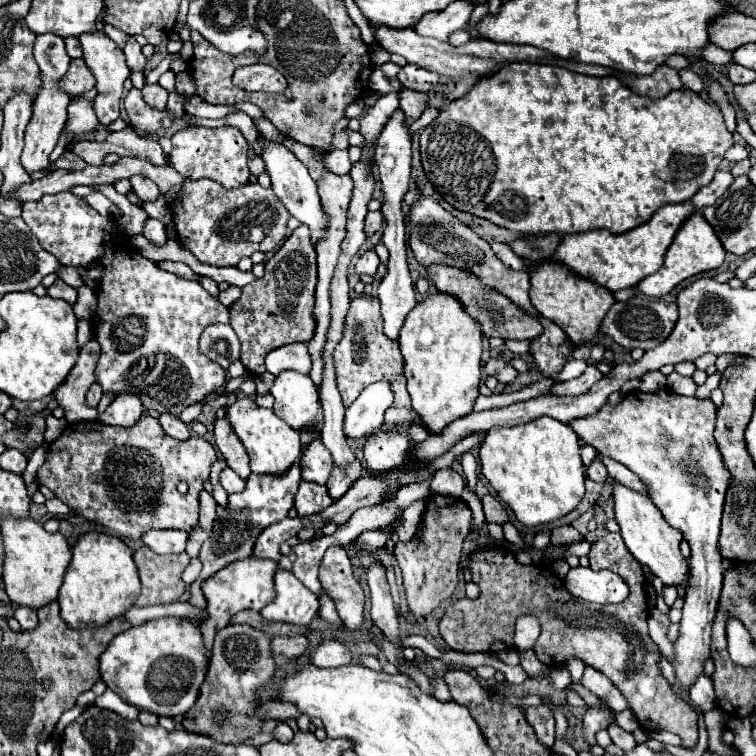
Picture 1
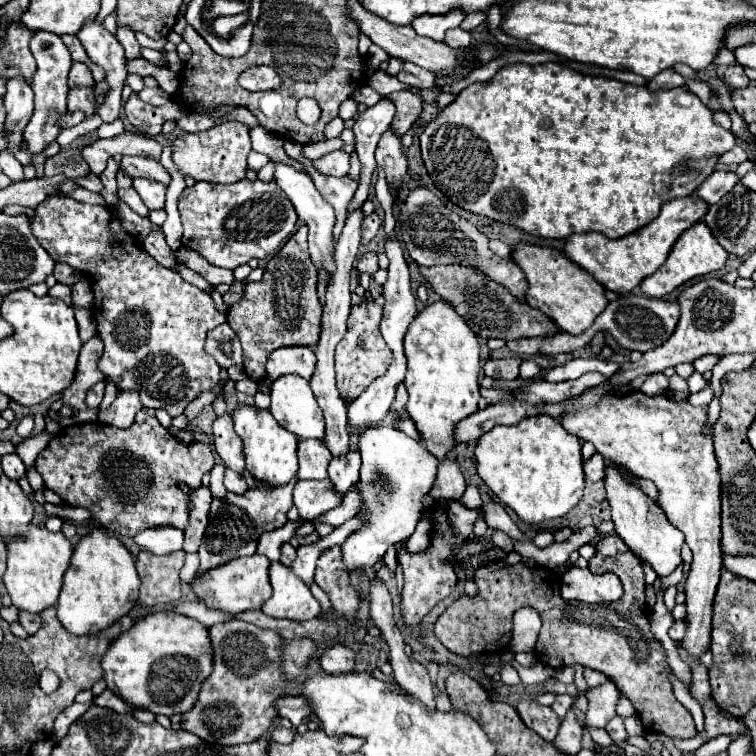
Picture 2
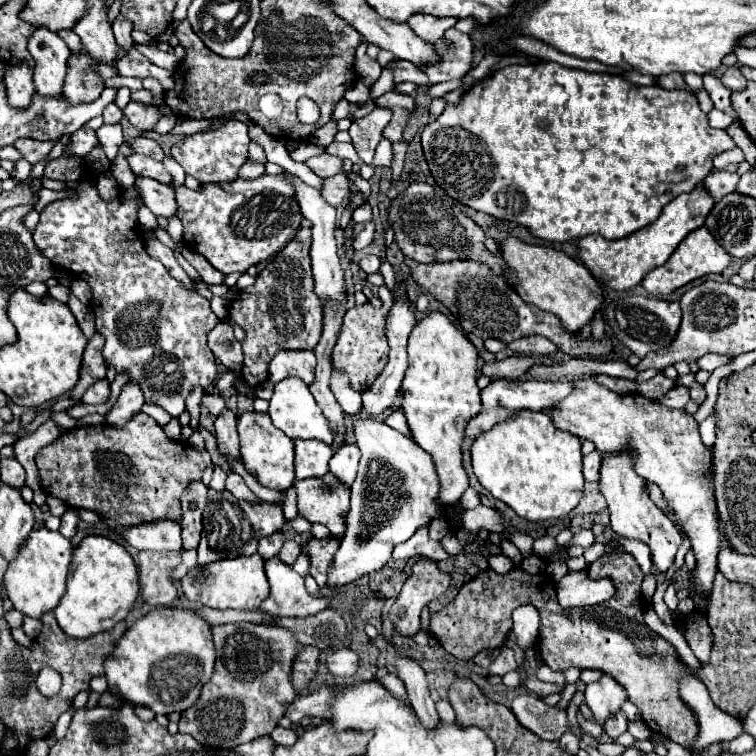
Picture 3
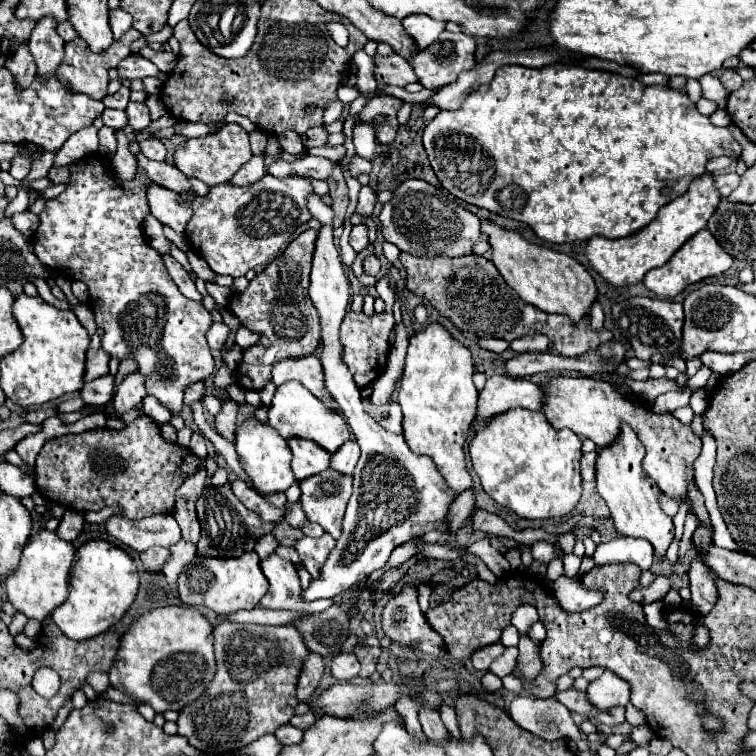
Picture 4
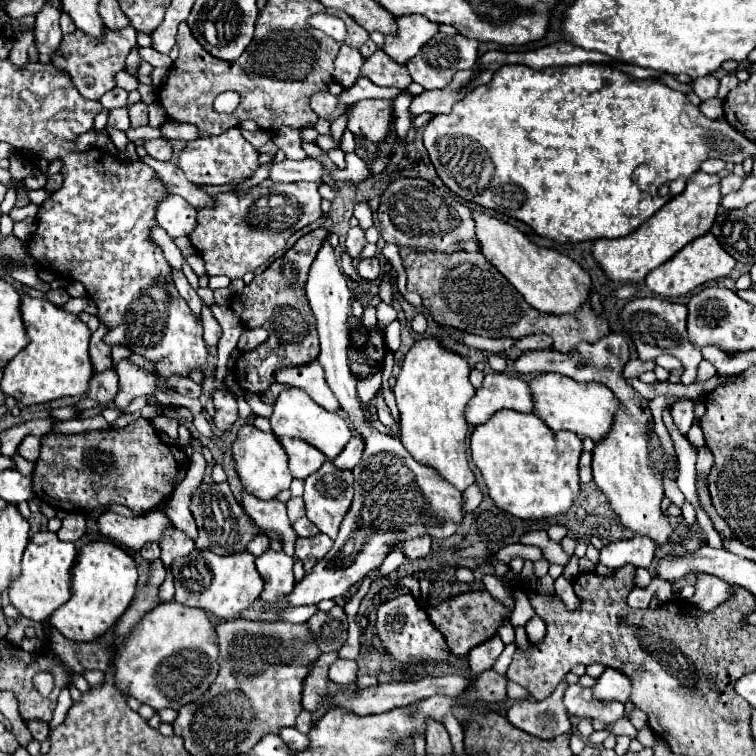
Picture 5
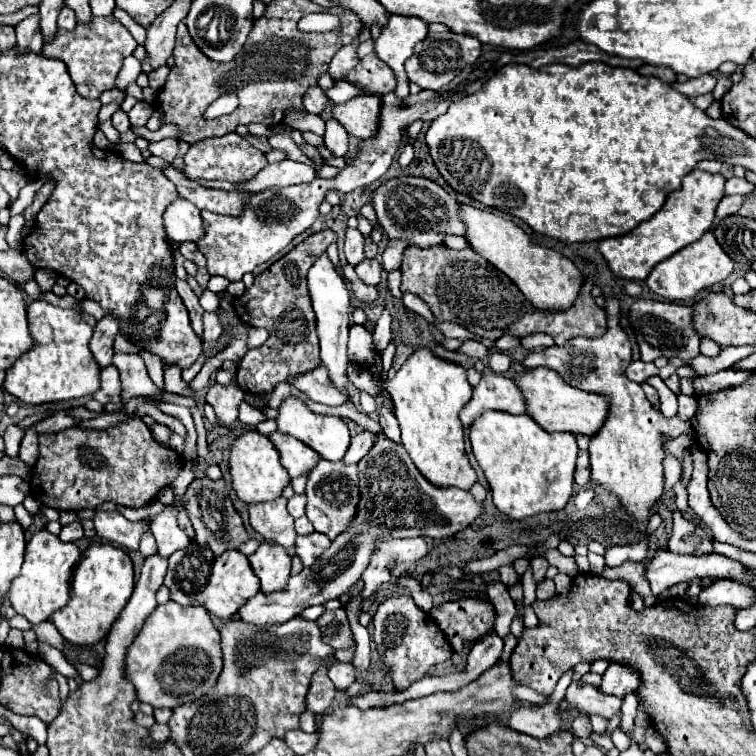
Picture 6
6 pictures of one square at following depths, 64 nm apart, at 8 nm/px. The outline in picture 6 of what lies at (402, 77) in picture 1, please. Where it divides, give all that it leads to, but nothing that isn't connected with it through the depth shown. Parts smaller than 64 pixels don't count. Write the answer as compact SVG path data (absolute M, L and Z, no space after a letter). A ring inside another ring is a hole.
M376 54L364 56L344 76L344 80L356 88L362 88L364 92L368 92L372 96L382 96L396 88L396 78L392 76L392 70L388 66L384 66L384 62L376 60Z

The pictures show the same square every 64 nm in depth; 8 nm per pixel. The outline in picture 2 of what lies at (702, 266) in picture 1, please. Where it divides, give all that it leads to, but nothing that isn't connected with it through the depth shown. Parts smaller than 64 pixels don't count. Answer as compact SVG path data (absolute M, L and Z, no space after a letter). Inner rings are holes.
M700 222L682 234L682 238L674 244L668 260L654 274L644 278L640 288L644 294L650 294L652 298L662 298L662 296L670 294L674 288L678 288L680 284L688 282L696 276L720 270L726 264L726 260L728 260L728 252L724 252L724 248L720 248L720 244L716 244L716 238L712 236L712 232L708 232L708 226L704 222Z

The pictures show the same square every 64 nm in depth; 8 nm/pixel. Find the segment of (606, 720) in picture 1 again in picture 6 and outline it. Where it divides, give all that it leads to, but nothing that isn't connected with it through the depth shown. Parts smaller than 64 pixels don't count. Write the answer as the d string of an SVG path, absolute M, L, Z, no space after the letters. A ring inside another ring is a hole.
M610 662L608 670L602 676L600 690L604 694L614 694L618 698L624 698L638 686L640 686L640 672L636 672L636 668L632 668L630 664Z

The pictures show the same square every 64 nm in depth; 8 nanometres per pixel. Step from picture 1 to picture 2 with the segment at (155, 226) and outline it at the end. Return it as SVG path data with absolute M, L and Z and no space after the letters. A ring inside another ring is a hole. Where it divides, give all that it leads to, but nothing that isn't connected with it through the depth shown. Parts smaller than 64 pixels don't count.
M152 232L152 234L148 234L148 236L142 240L142 244L144 244L146 252L148 252L154 260L158 260L162 266L166 266L168 270L174 270L174 272L178 270L178 262L174 260L174 256L172 256L172 252L170 252L170 248L168 248L162 232Z

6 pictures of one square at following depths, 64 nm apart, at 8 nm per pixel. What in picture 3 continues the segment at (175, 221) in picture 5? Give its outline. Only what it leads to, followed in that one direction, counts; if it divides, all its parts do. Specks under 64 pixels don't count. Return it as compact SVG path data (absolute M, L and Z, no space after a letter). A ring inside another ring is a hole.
M138 178L136 186L144 198L144 204L156 214L156 216L164 216L164 218L172 218L178 216L178 204L176 204L176 196L174 196L174 188L158 184L156 180L148 180L148 178Z

